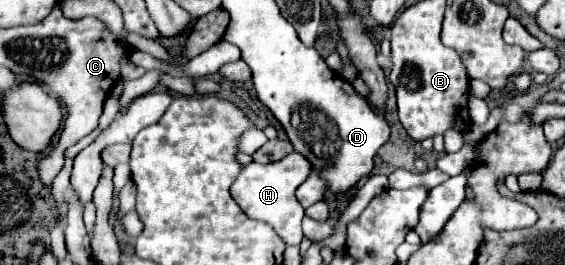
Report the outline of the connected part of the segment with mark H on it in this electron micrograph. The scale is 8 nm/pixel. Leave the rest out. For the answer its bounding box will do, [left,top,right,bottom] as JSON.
[230,153,312,245]

